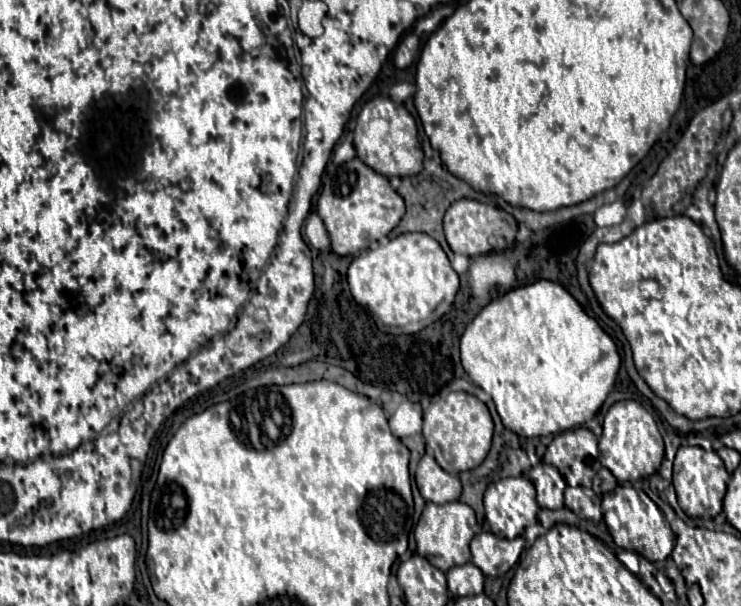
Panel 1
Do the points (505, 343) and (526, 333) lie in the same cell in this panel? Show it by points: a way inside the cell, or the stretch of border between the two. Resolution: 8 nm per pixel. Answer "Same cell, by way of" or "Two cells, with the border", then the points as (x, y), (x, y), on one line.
Same cell, by way of (519, 346)

